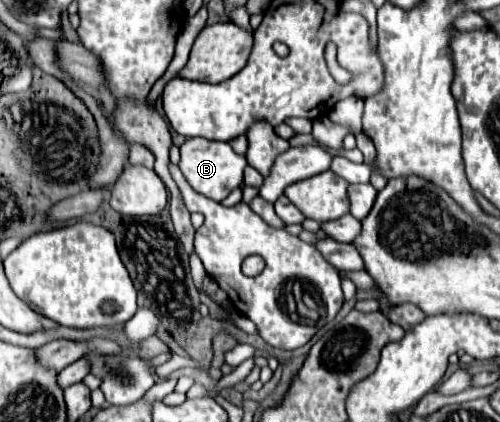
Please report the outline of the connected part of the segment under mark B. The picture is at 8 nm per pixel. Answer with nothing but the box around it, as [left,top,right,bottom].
[180,139,246,201]

